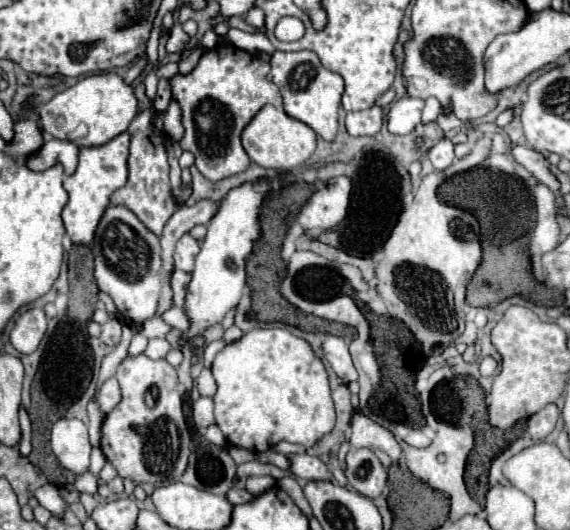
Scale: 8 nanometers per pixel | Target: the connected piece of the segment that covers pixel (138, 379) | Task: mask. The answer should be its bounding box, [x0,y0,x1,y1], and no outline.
[100,354,192,484]

